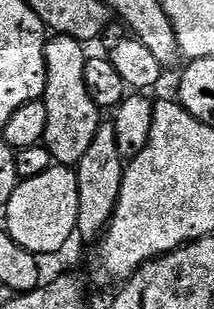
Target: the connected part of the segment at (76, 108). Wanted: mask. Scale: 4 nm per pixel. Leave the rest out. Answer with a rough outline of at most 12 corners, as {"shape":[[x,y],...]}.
{"shape":[[49,37],[44,142],[69,168],[97,128],[78,40]]}

